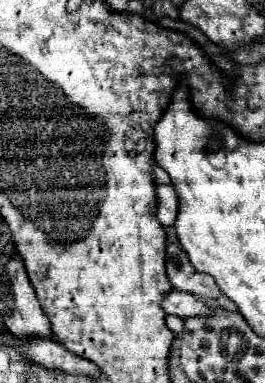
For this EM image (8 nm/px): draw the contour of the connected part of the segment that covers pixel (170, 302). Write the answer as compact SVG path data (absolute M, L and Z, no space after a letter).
M171 291L169 297L165 297L163 301L163 309L169 315L187 319L187 317L211 317L213 311L197 297L193 297L191 293L181 293L181 291Z

